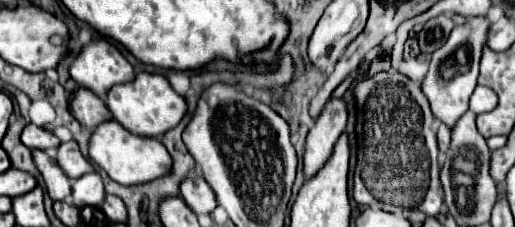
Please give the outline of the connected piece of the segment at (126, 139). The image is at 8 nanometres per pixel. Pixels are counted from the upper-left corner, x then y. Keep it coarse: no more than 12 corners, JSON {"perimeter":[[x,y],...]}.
{"perimeter":[[117,120],[95,128],[89,156],[111,180],[133,186],[171,172],[157,138]]}

